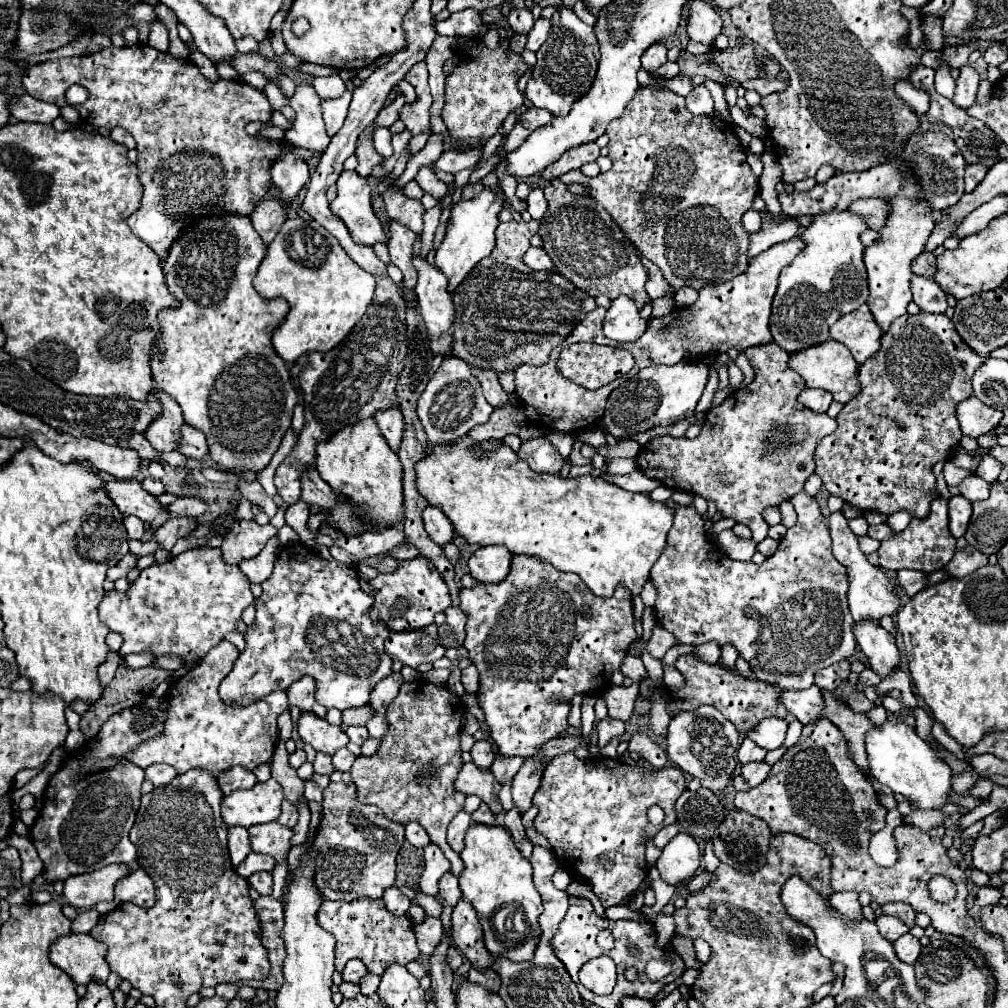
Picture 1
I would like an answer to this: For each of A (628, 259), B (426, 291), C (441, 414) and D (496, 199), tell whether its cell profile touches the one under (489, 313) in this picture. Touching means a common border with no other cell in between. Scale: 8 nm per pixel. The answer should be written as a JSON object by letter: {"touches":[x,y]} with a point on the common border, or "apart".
{"A":{"touches":[572,284]},"B":{"touches":[454,323]},"C":{"touches":[463,360]},"D":{"touches":[480,260]}}

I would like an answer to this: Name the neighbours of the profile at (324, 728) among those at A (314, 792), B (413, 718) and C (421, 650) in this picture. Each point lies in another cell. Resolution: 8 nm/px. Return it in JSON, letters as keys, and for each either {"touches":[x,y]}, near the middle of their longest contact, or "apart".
{"A":"apart","B":"apart","C":"apart"}

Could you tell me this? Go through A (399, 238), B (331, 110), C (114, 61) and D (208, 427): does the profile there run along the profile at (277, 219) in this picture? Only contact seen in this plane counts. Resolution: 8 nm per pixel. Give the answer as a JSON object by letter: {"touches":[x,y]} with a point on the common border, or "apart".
{"A":"apart","B":"apart","C":{"touches":[257,205]},"D":{"touches":[255,231]}}

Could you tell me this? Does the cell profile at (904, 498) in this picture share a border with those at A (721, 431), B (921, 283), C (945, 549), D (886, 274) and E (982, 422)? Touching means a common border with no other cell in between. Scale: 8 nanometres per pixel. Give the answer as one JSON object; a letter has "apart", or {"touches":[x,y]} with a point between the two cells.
{"A":{"touches":[818,443]},"B":{"touches":[934,312]},"C":{"touches":[928,512]},"D":{"touches":[894,319]},"E":{"touches":[956,414]}}

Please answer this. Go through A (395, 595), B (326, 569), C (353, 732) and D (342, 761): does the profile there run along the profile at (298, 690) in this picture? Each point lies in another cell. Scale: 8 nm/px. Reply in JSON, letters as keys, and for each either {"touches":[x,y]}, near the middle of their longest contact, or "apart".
{"A":"apart","B":{"touches":[315,688]},"C":"apart","D":"apart"}

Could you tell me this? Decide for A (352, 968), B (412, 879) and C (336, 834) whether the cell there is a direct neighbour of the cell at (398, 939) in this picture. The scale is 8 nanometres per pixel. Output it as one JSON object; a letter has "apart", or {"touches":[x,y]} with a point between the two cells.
{"A":{"touches":[359,960]},"B":"apart","C":{"touches":[353,900]}}

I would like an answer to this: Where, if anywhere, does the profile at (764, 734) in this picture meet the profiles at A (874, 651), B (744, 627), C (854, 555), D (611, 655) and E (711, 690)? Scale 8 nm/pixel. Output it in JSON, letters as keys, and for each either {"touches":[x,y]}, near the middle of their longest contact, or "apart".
{"A":"apart","B":"apart","C":"apart","D":"apart","E":{"touches":[765,719]}}

